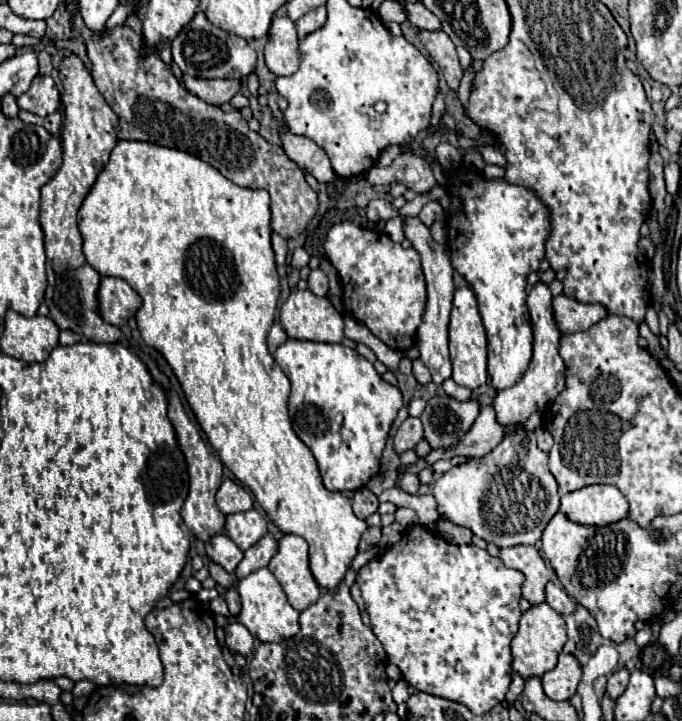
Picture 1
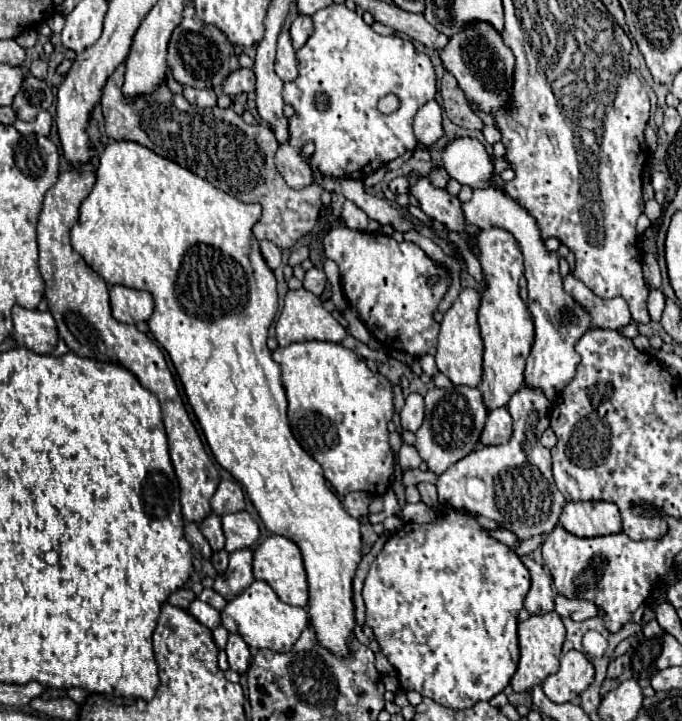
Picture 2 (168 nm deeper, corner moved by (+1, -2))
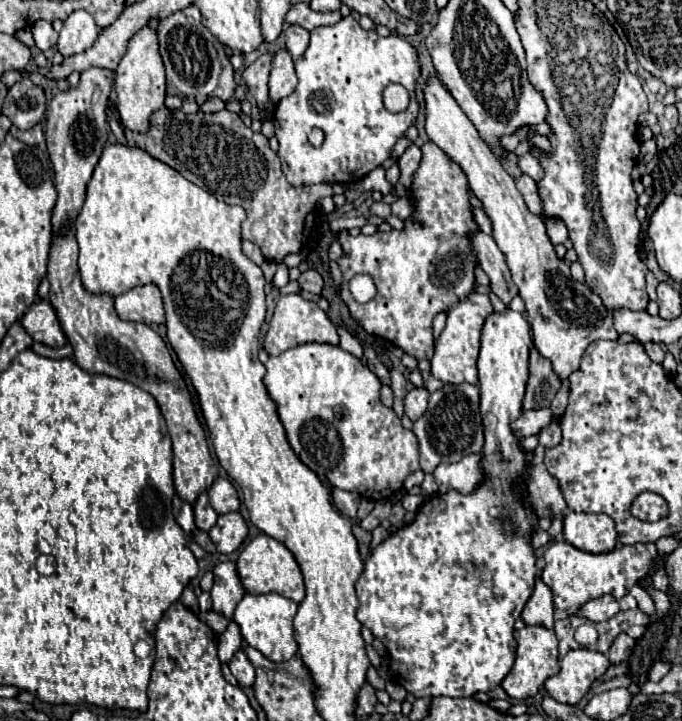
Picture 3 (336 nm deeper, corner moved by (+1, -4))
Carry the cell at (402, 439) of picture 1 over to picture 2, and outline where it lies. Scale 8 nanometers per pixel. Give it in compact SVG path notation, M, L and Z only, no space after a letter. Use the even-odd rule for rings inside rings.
M411 393L405 399L405 407L401 411L401 427L415 433L423 423L423 397L417 393Z

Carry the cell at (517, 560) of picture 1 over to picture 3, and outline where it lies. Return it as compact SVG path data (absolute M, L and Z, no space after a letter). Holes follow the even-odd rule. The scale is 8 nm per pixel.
M537 579L535 589L521 611L521 619L525 621L525 625L541 625L541 627L553 629L553 599L551 597L553 597L551 589L541 579Z

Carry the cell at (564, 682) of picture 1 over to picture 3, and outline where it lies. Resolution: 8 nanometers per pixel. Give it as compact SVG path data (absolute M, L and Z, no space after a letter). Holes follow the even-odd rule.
M573 649L561 659L561 671L545 681L545 689L555 701L577 705L609 665L609 659L599 651Z

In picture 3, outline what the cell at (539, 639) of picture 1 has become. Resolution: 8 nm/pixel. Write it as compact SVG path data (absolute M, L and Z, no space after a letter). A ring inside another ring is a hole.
M523 627L517 631L517 653L515 653L515 665L509 671L509 675L501 681L501 687L511 699L525 701L529 697L535 697L539 689L543 687L545 679L559 673L559 651L557 651L557 637L553 631L545 627Z

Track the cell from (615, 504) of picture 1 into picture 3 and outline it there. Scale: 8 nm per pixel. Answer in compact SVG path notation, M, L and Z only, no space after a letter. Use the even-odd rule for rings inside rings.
M569 511L563 523L565 541L585 553L609 553L617 547L615 523L607 515Z

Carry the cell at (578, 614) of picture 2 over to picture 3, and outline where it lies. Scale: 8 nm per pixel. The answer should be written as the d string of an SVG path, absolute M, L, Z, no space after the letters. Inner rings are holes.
M603 595L599 599L593 599L579 611L579 615L591 621L609 621L617 613L619 613L619 601L613 595Z

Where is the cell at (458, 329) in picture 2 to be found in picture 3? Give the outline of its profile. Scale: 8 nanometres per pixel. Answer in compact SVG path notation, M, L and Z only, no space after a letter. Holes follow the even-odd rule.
M471 293L465 301L457 303L447 313L447 325L435 345L435 355L431 359L431 375L443 383L477 383L477 355L479 355L479 337L485 319L493 313L493 305L487 295Z

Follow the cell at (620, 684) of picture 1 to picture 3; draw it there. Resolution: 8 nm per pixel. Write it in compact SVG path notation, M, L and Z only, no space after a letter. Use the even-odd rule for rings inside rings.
M619 633L619 635L615 637L611 649L609 649L609 659L611 659L611 663L621 663L621 661L625 661L625 659L631 655L633 645L635 645L635 639L631 639L627 633Z

